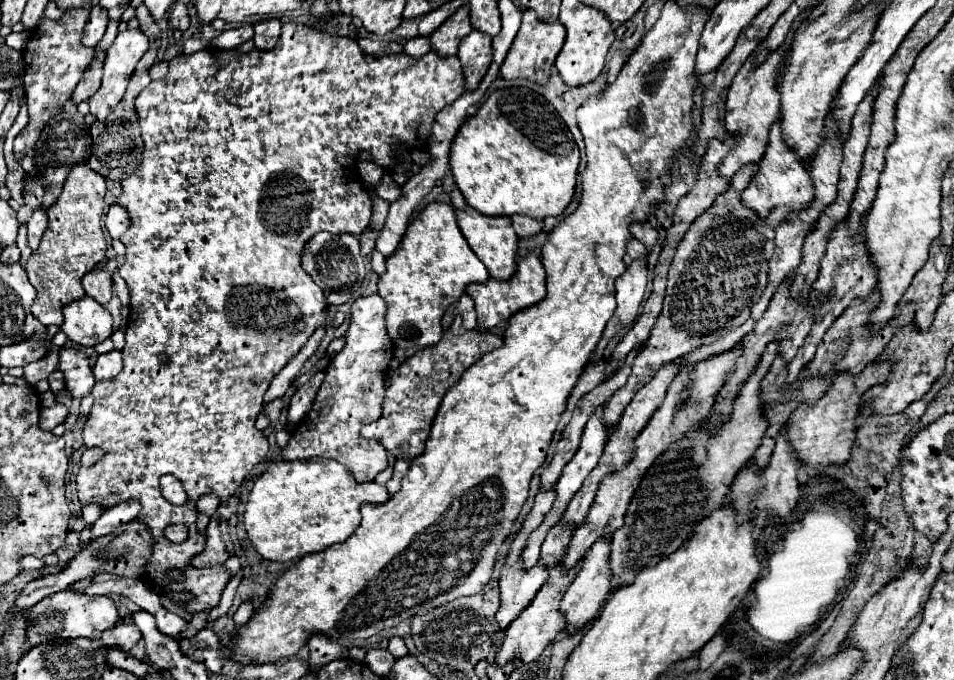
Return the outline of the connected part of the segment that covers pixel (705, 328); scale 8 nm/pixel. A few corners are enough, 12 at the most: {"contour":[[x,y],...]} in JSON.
{"contour":[[735,190],[693,222],[617,426],[659,366],[749,318],[765,290],[773,226]]}

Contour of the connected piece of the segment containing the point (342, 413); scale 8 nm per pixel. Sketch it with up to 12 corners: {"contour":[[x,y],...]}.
{"contour":[[377,292],[351,304],[345,346],[293,430],[285,460],[333,458],[357,482],[387,452],[381,416],[393,342]]}

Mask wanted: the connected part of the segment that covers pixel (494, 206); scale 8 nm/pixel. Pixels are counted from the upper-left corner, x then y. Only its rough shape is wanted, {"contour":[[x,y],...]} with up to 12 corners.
{"contour":[[529,88],[495,90],[451,170],[485,216],[559,216],[579,150]]}

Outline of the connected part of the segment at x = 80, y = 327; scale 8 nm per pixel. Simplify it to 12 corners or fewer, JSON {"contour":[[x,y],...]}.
{"contour":[[83,296],[63,310],[61,330],[81,346],[95,346],[113,332],[105,306]]}

